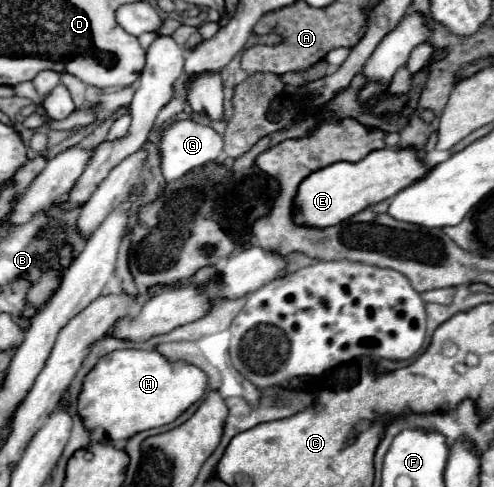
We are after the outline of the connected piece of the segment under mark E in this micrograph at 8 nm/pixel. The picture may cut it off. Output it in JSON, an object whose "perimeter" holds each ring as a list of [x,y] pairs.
{"perimeter":[[[413,147],[405,149],[377,149],[359,163],[335,163],[323,171],[311,173],[297,191],[295,219],[311,223],[313,227],[331,227],[363,211],[365,207],[397,195],[401,189],[423,179],[431,167],[419,157]]]}

